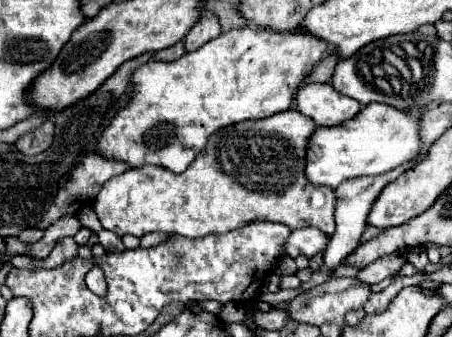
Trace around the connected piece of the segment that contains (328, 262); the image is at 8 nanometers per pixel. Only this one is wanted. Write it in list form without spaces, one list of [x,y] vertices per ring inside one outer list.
[[[414,161],[396,167],[392,173],[384,173],[380,177],[356,177],[352,181],[344,181],[344,185],[336,187],[336,197],[338,197],[338,203],[336,203],[336,231],[332,235],[330,245],[324,251],[324,265],[326,267],[338,267],[340,261],[344,261],[358,247],[360,237],[362,237],[362,233],[364,233],[364,229],[368,225],[368,213],[370,213],[376,197],[380,195],[380,191],[390,181],[394,181],[400,173],[404,173],[410,167],[414,167]]]

